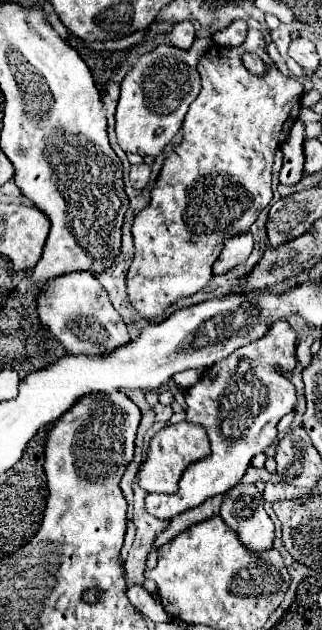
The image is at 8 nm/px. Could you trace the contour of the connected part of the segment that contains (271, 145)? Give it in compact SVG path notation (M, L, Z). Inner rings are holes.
M248 29L246 41L238 47L212 45L198 61L202 89L186 111L186 119L182 123L184 137L164 159L162 171L150 191L150 203L134 217L132 223L136 253L126 279L128 297L148 319L164 315L164 311L178 299L202 291L212 279L212 263L218 259L224 239L246 233L272 199L270 177L274 153L286 141L294 119L300 115L300 97L304 93L298 79L282 75L272 63L274 61L266 53L264 33L258 29ZM244 51L260 55L270 65L270 71L264 77L256 77L246 71L240 61Z

